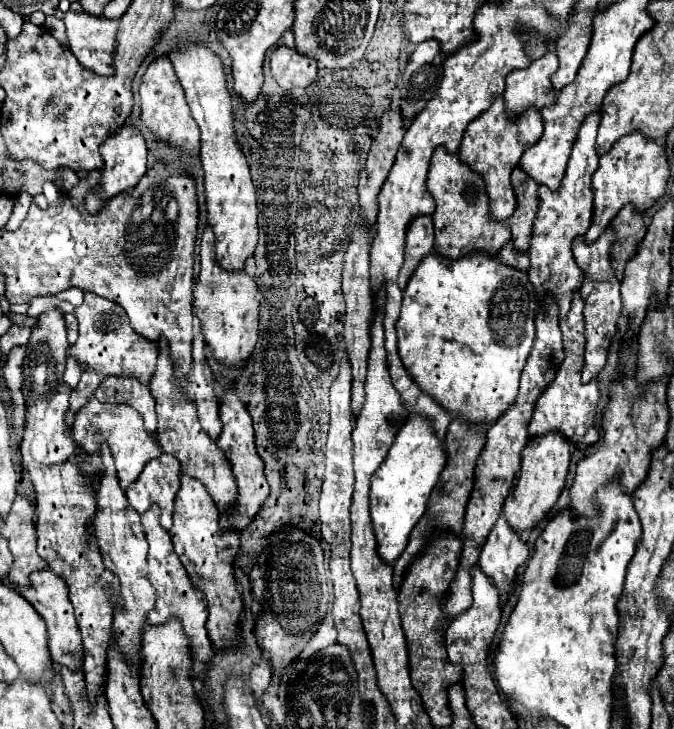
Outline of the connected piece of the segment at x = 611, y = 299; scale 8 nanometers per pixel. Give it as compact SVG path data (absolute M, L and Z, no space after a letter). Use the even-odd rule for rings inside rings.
M608 228L596 242L586 242L586 238L576 238L572 244L572 252L576 256L576 264L584 270L586 278L580 288L580 296L586 302L584 308L584 320L586 320L586 364L582 368L582 380L590 382L598 376L598 372L606 366L608 348L616 336L616 324L620 318L620 280L614 274L612 262L610 262L610 250L614 246L616 232Z

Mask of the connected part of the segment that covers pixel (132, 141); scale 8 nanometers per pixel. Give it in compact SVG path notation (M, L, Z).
M126 124L122 126L114 136L110 136L102 146L100 146L100 154L104 158L104 168L102 168L102 178L100 182L90 188L84 196L84 208L90 212L90 214L98 214L104 204L114 198L116 194L120 192L126 192L126 190L132 190L138 180L146 174L146 144L144 144L144 138L142 134L138 132L138 128Z

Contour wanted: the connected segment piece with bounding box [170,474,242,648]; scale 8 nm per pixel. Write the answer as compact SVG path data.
M180 476L180 490L176 494L174 504L174 526L170 528L174 552L178 554L180 562L184 564L188 578L196 590L200 590L206 598L208 622L206 630L216 648L230 644L238 634L242 598L236 590L232 560L240 546L240 532L238 530L222 530L218 524L218 506L212 502L212 496L204 488L204 484L192 476Z

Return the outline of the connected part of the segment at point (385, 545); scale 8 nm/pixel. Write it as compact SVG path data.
M420 414L408 418L400 428L388 458L372 476L370 488L370 516L378 540L378 554L386 562L394 562L404 552L412 528L426 514L430 494L446 466L446 458L448 452L444 450L444 442L436 438L432 422L428 422L428 418L420 418Z

